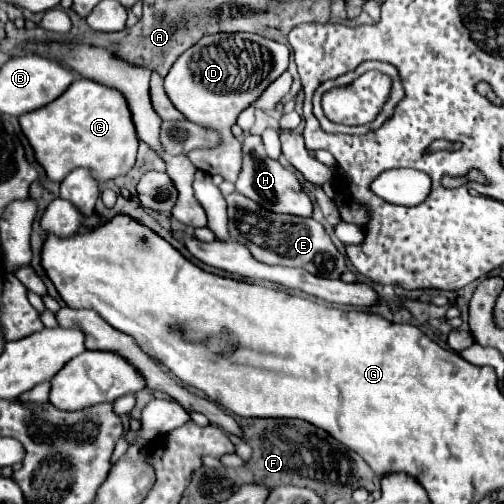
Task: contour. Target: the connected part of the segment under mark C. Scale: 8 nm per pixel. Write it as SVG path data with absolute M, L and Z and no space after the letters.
M77 78L51 104L19 116L19 124L51 182L61 182L73 168L85 168L99 184L105 184L127 174L135 164L139 140L125 98L95 80Z

